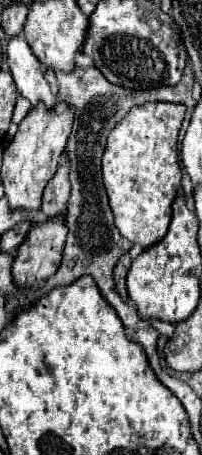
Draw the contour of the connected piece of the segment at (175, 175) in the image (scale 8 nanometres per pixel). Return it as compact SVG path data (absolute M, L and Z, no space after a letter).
M147 103L133 107L107 137L103 155L103 183L115 225L123 237L141 247L151 247L167 233L171 223L171 205L181 191L179 167L179 129L185 105Z

